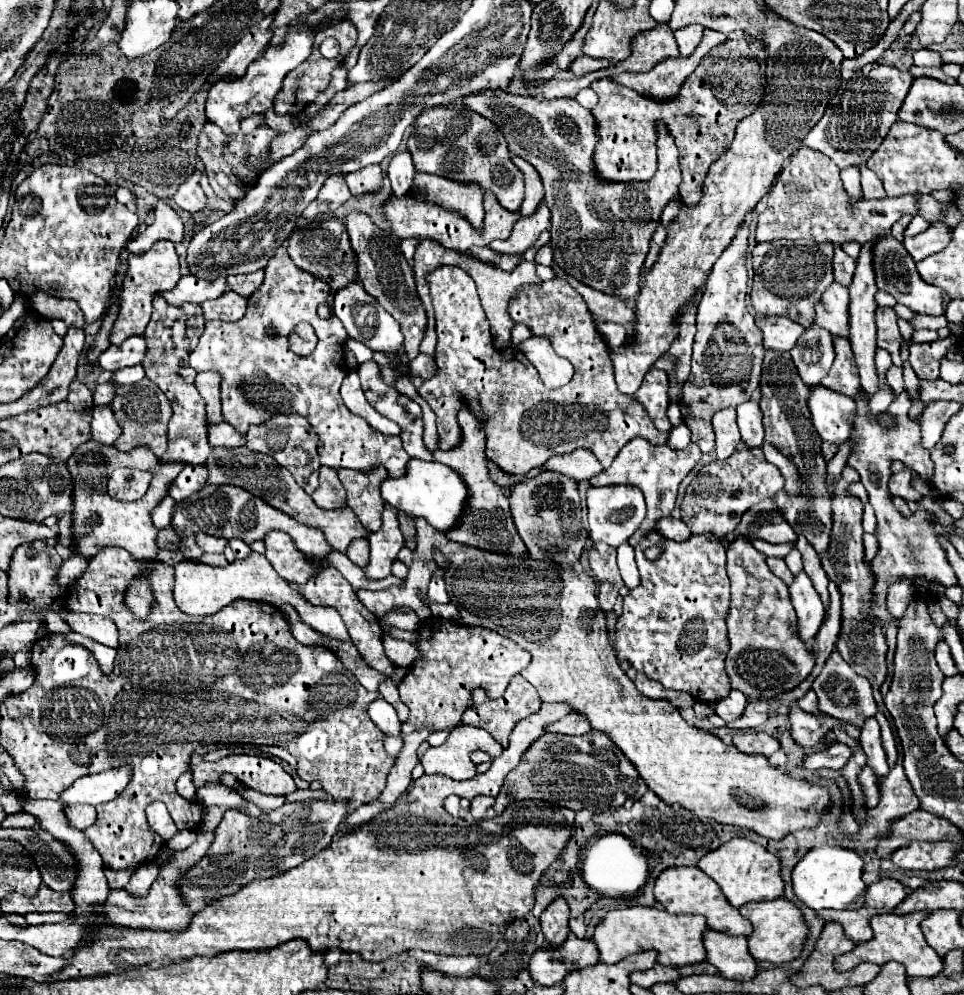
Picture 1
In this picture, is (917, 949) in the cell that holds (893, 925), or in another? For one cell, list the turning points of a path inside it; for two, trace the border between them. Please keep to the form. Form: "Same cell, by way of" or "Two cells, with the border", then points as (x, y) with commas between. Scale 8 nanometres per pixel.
Same cell, by way of (903, 938)

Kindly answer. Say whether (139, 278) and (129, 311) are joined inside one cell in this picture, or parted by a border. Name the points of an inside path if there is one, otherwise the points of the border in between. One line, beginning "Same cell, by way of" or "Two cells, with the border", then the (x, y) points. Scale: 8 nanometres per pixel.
Same cell, by way of (146, 284), (127, 310)

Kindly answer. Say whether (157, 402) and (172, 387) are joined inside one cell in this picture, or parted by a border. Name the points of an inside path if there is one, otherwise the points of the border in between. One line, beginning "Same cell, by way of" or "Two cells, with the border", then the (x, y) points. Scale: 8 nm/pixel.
Two cells, with the border (145, 377), (148, 377), (164, 392), (166, 398), (169, 398), (173, 410), (167, 431), (167, 450), (164, 455), (159, 456)

